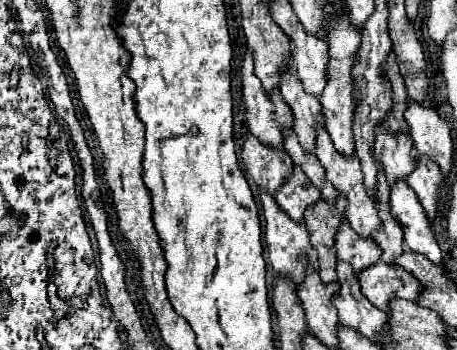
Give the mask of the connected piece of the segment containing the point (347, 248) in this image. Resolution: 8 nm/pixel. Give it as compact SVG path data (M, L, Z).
M347 222L341 224L335 244L337 244L337 258L349 262L355 274L373 266L381 258L381 248L371 238L359 238Z

